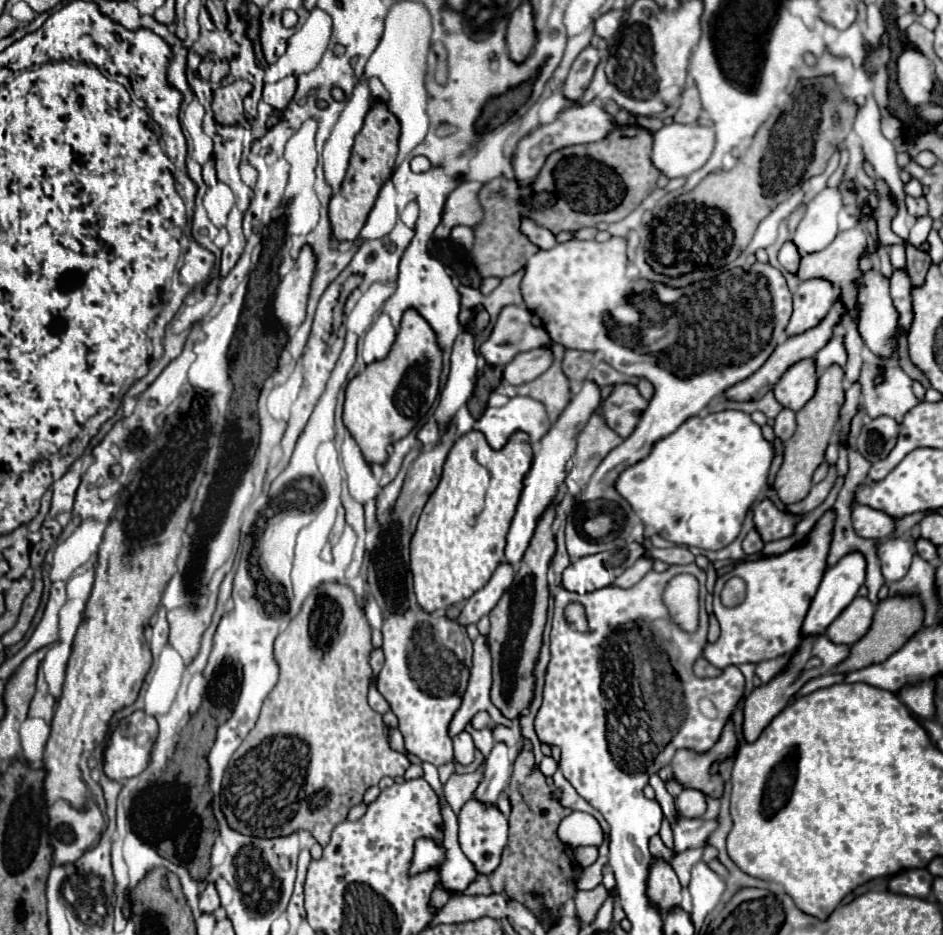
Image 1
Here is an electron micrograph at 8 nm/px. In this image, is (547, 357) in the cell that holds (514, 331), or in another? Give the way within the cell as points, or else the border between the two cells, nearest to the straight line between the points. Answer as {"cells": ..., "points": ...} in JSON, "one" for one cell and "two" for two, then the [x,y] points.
{"cells":"two","points":[[501,370],[505,369],[505,366],[517,354],[545,347]]}

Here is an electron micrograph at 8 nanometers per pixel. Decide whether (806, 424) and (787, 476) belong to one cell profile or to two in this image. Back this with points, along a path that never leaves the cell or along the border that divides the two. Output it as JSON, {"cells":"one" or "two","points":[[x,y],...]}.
{"cells":"one","points":[[797,450]]}

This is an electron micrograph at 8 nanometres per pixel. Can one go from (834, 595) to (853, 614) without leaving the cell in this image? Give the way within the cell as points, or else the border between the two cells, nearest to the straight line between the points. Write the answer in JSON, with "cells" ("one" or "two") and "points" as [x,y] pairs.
{"cells":"two","points":[[825,635],[827,628],[835,621],[835,618],[858,595]]}

